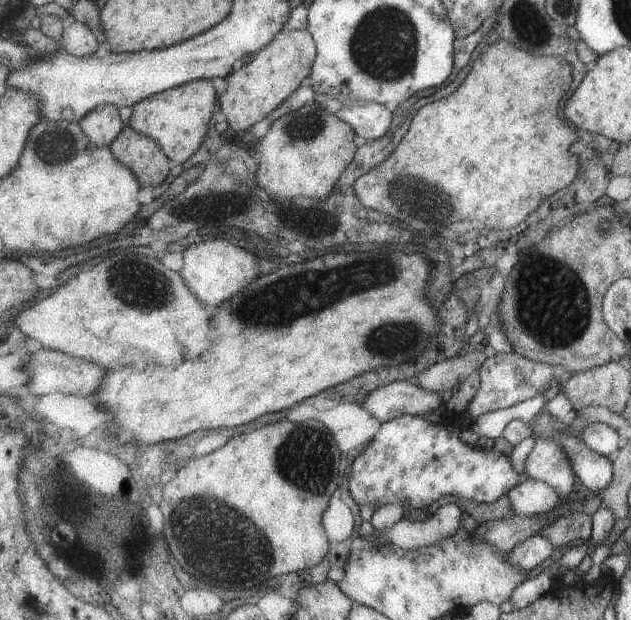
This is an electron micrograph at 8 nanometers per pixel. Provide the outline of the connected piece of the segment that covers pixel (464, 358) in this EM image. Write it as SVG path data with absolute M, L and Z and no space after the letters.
M473 349L466 350L455 357L430 365L428 369L418 373L413 382L424 390L441 394L479 370L484 361L484 353Z

